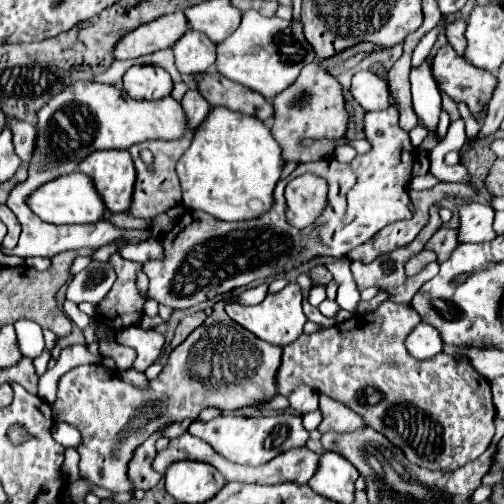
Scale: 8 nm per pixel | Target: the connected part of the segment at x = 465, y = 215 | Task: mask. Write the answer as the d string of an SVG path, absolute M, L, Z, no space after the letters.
M467 202L459 208L461 224L459 224L459 240L461 242L487 242L493 240L497 234L493 230L493 208L479 204L479 202Z

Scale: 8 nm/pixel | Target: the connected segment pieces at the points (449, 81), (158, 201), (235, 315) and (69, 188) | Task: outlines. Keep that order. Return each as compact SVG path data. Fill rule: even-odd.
M451 44L441 46L433 58L433 78L449 98L467 104L471 114L485 106L497 86L495 74L475 68L457 56Z
M183 136L183 140L147 140L147 142L141 142L133 148L129 148L131 156L133 156L133 162L135 162L135 168L137 168L137 188L135 188L135 194L133 194L133 204L131 204L131 214L135 214L137 218L155 218L157 214L163 214L167 212L169 208L175 208L181 204L181 184L179 184L179 178L177 178L177 172L175 172L175 164L179 162L179 158L185 154L185 150L191 146L191 138L189 136ZM143 148L149 148L155 156L155 170L149 172L145 168L145 164L141 162L141 156L139 152Z
M287 284L281 292L277 294L267 294L267 298L257 304L257 306L239 306L239 304L227 304L225 312L229 314L231 320L235 320L237 324L241 324L243 328L247 328L251 334L255 334L257 338L275 344L275 346L287 346L291 342L295 342L301 332L303 332L303 324L307 322L305 314L301 312L301 292L299 292L299 284Z
M73 172L67 176L59 176L57 180L51 180L49 184L43 184L33 196L29 198L29 208L45 222L51 224L93 224L103 220L105 216L105 202L101 200L101 194L95 188L95 182L91 176L83 172Z

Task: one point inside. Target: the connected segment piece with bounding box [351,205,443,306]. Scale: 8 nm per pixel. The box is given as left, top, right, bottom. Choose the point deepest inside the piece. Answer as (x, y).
(387, 272)

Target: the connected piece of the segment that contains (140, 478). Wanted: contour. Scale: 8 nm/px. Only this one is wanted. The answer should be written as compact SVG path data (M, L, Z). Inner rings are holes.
M165 424L161 428L155 430L155 434L151 434L133 454L133 460L129 462L129 478L133 480L135 488L143 488L143 490L149 490L153 488L159 480L161 480L161 474L157 474L157 470L153 470L153 458L155 458L155 442L161 438L163 430L171 426L171 424Z

